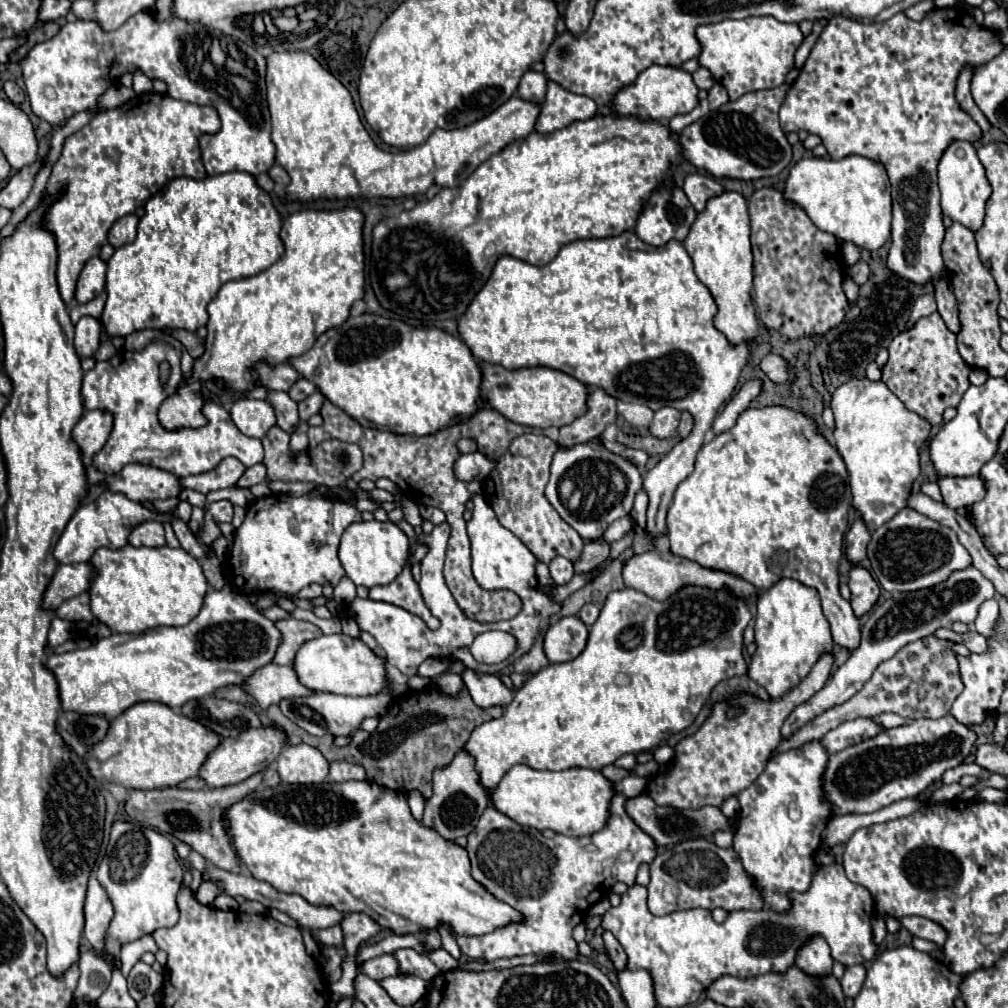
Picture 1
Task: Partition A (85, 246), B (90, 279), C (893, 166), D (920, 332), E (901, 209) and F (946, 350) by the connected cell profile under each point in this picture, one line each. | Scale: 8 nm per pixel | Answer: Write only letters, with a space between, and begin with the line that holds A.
A
B
C E
D F

